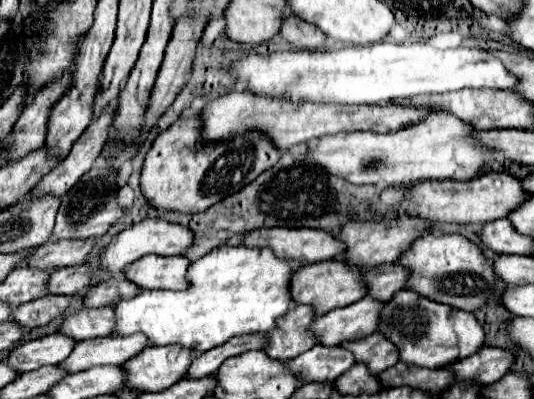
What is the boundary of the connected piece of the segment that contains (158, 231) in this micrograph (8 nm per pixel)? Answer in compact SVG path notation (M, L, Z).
M144 219L140 223L134 223L132 227L124 229L120 235L116 235L112 239L112 243L108 245L108 249L102 255L102 267L110 269L110 271L124 271L124 267L128 267L130 263L134 263L136 259L144 257L144 255L184 255L186 249L192 245L194 237L192 231L180 223L172 223L166 219Z

